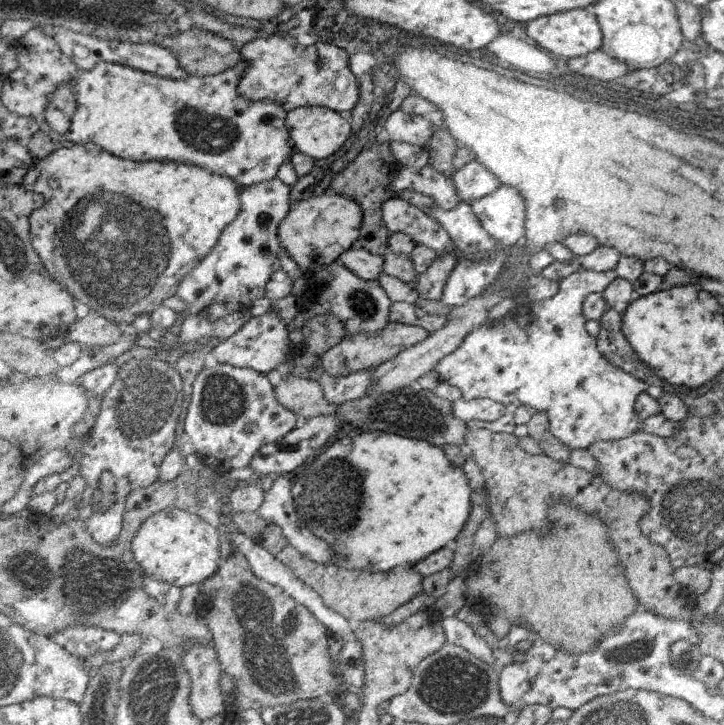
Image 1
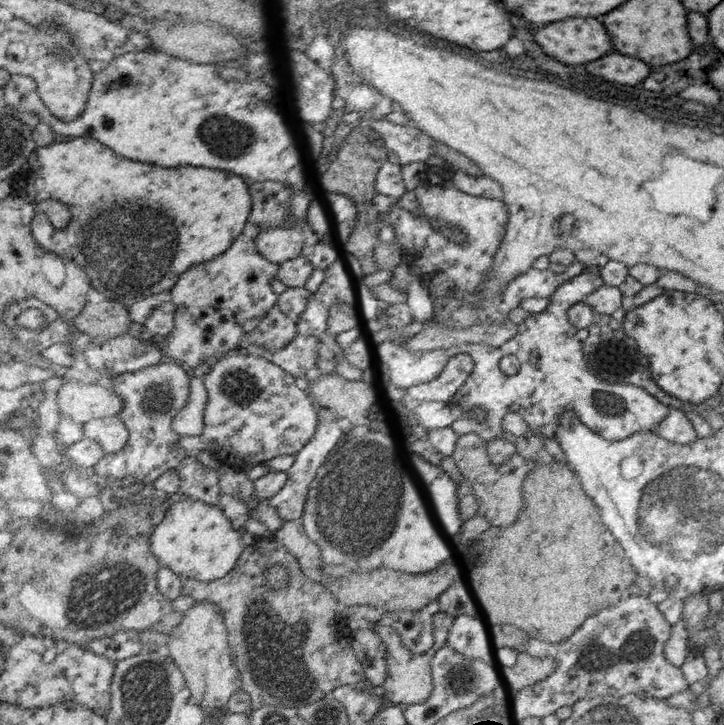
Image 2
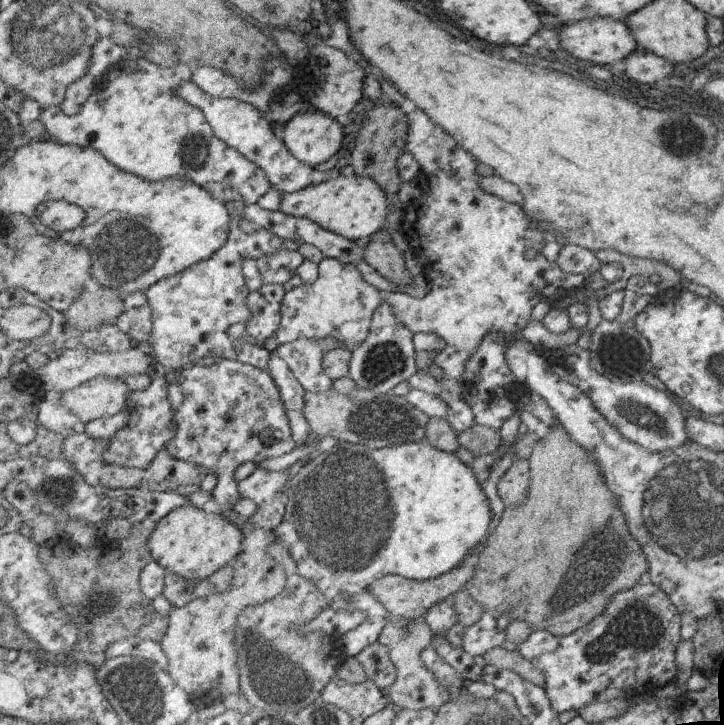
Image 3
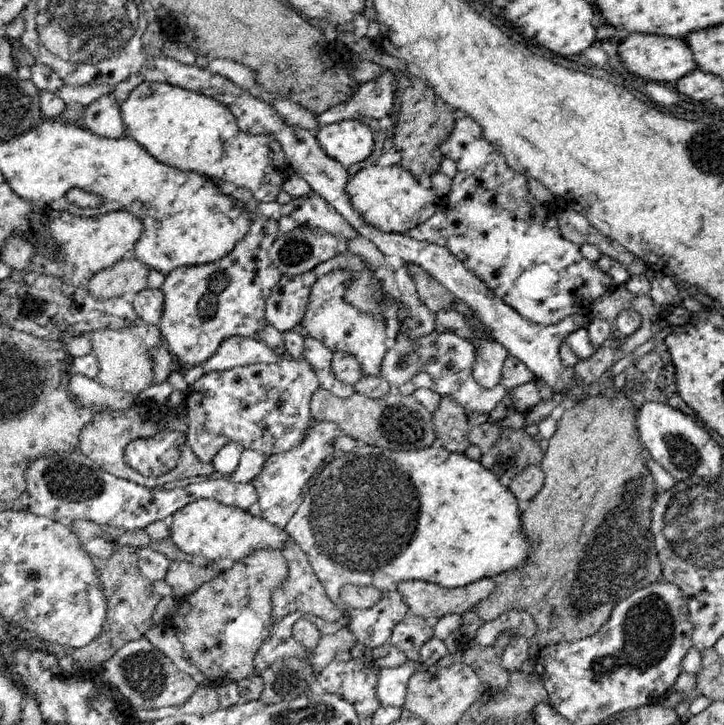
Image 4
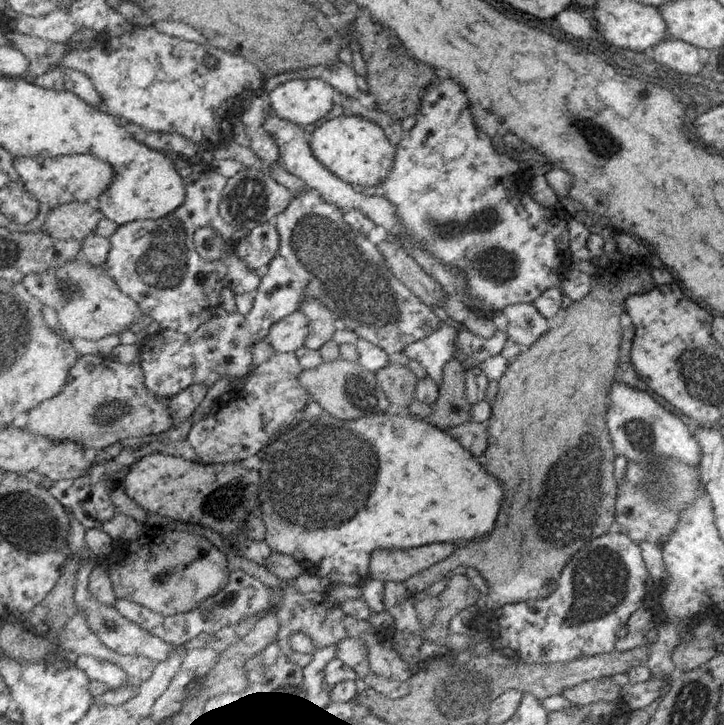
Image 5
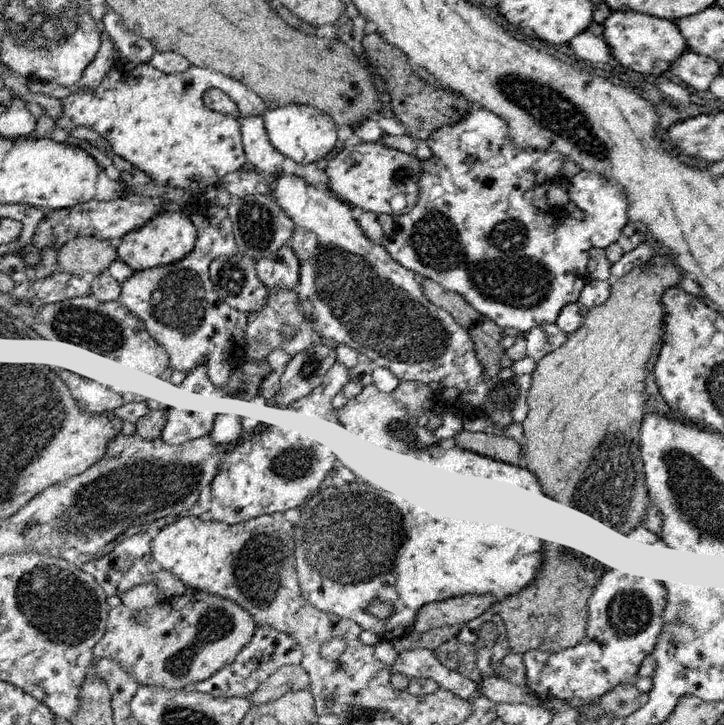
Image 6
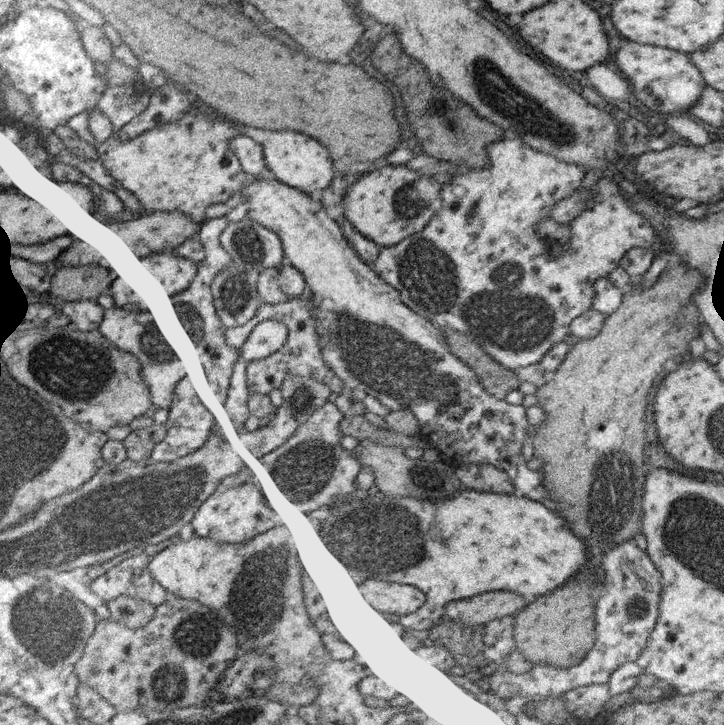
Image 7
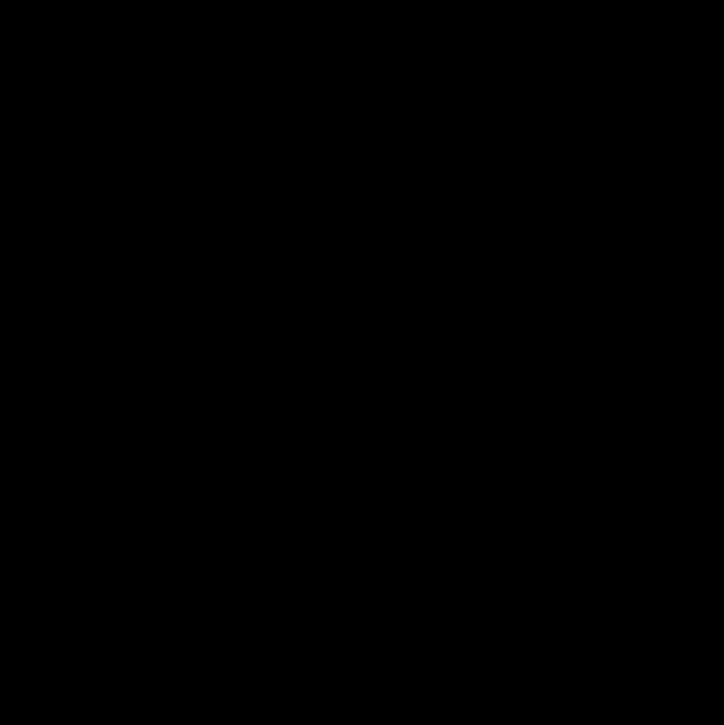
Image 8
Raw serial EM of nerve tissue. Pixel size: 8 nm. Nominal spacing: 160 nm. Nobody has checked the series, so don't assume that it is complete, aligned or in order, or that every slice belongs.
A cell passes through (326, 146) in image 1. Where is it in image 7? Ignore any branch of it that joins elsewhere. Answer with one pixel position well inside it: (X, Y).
(296, 159)

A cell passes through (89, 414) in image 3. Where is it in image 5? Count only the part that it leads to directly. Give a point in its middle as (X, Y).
(89, 304)

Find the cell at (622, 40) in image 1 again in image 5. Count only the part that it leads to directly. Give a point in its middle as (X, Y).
(701, 21)

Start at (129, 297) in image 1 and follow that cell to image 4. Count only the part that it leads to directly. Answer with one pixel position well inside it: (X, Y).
(187, 221)

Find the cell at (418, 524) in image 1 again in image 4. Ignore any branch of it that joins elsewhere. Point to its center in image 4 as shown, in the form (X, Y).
(355, 523)

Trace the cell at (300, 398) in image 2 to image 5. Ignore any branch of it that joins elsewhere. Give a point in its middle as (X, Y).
(321, 257)

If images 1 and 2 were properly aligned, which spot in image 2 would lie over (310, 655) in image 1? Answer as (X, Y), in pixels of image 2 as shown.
(317, 653)

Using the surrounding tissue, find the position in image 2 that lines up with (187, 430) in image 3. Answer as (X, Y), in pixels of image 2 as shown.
(202, 425)

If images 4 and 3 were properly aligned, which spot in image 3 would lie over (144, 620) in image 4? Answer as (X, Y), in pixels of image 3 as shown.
(134, 632)

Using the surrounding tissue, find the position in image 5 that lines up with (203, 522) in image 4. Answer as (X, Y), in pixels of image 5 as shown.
(157, 477)

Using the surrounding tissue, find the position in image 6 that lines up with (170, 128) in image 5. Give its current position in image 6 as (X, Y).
(182, 168)

